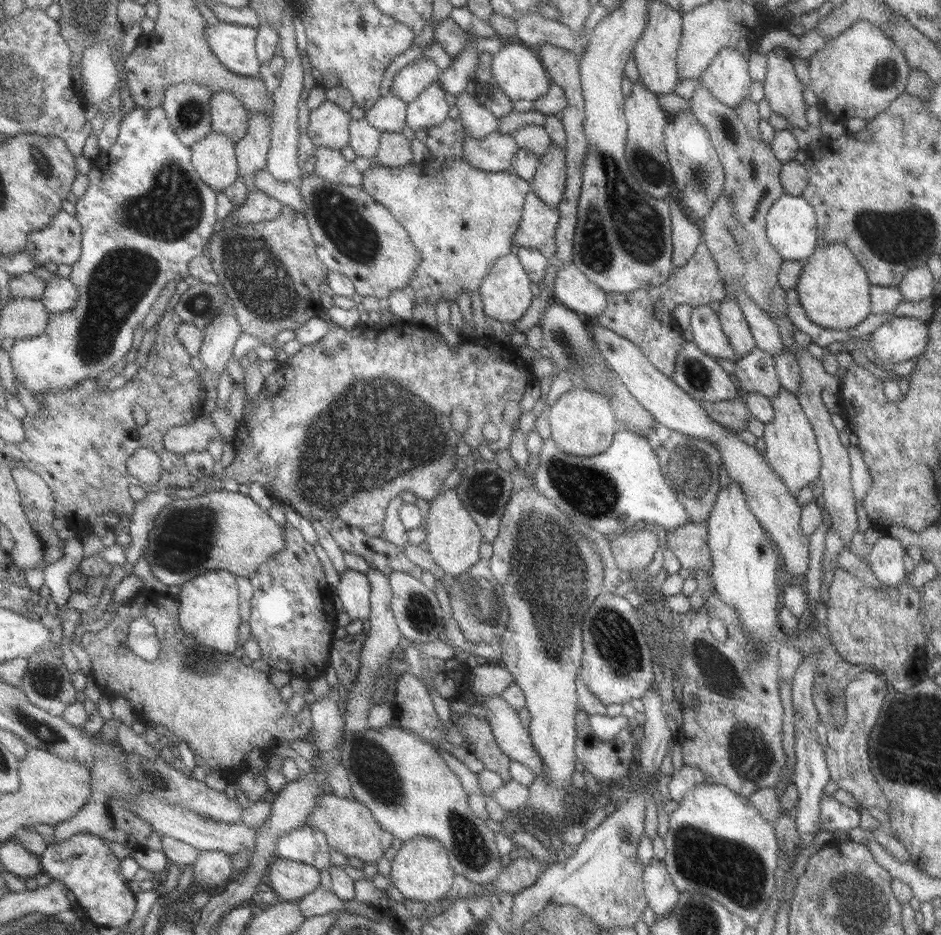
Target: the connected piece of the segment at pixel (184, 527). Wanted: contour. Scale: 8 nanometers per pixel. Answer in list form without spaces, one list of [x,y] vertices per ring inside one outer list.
[[[208,491],[189,499],[175,499],[163,508],[149,533],[147,562],[163,584],[176,590],[211,571],[229,571],[251,578],[288,542],[288,528],[275,522],[249,495],[238,491]]]

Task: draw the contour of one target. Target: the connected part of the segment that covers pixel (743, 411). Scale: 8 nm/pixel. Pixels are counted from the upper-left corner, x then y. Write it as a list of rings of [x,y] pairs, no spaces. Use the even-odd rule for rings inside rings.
[[[742,398],[719,403],[699,401],[699,404],[711,420],[717,421],[730,432],[739,433],[746,428],[750,413]]]

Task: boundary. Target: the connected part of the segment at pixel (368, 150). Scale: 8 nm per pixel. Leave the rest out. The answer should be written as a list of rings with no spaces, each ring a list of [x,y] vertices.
[[[365,116],[352,119],[349,129],[352,135],[350,146],[356,156],[376,160],[382,137],[381,130],[374,128]]]

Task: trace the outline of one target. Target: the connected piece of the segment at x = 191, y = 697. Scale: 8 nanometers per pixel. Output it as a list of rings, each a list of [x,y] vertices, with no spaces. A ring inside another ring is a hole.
[[[141,589],[133,598],[129,598],[124,606],[116,612],[113,620],[99,632],[85,632],[81,637],[81,646],[92,661],[90,677],[94,678],[97,687],[105,688],[110,695],[118,695],[131,701],[140,719],[163,725],[175,737],[185,740],[195,752],[196,763],[208,772],[218,770],[228,776],[242,769],[247,772],[247,754],[253,750],[277,748],[279,740],[305,739],[312,733],[311,706],[295,715],[289,713],[289,703],[281,698],[279,688],[275,688],[269,680],[267,670],[252,668],[243,664],[232,653],[224,653],[213,647],[208,648],[193,639],[184,636],[180,630],[180,601],[173,594],[160,594],[154,589]],[[147,616],[155,625],[156,633],[161,640],[161,654],[155,662],[143,660],[128,645],[129,624]]]

